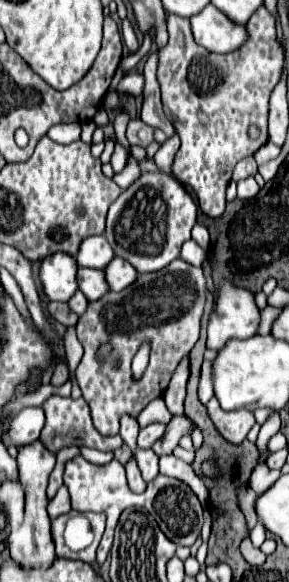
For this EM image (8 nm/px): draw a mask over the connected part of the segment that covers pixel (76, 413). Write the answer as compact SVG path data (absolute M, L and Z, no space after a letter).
M50 396L44 402L44 410L46 410L46 428L44 428L44 446L48 446L48 450L56 452L64 446L78 444L78 446L86 446L86 448L94 448L94 450L104 450L104 452L114 452L116 448L122 446L122 438L120 436L102 436L94 424L90 422L90 408L86 404L84 398L72 400L72 398L62 398L62 396Z

